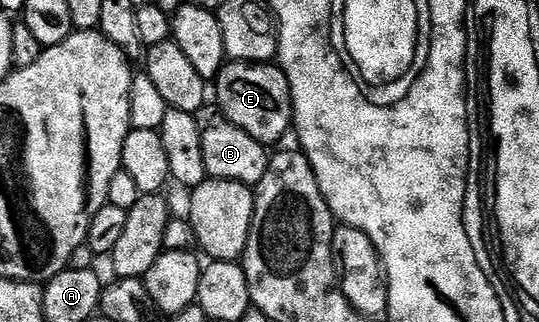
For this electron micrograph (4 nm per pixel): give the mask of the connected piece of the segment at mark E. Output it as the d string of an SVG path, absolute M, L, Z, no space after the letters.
M227 62L222 65L222 73L216 81L218 87L218 104L223 116L231 120L244 134L252 134L256 142L273 146L287 131L291 131L294 123L294 104L290 101L290 83L281 67L270 62Z

